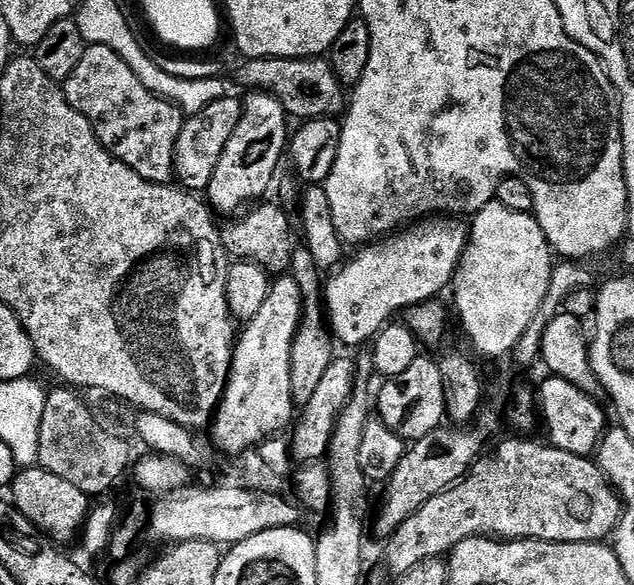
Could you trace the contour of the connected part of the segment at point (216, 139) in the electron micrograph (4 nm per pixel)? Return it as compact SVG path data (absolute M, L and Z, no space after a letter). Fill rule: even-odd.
M228 97L213 101L213 105L205 105L201 113L190 116L184 122L175 142L174 174L182 190L192 193L206 192L209 181L213 181L213 169L217 169L217 161L221 153L225 153L225 145L229 145L229 137L233 137L233 129L237 129L237 121L241 121L242 112L242 102L238 98L235 100L234 97Z

